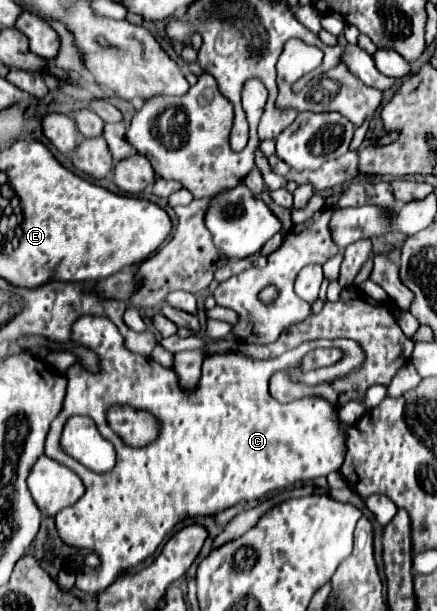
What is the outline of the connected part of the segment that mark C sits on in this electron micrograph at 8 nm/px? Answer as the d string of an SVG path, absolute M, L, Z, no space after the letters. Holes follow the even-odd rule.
M91 315L81 317L73 325L71 341L81 343L85 347L91 347L99 355L101 371L89 373L81 367L79 361L65 371L65 375L69 379L67 397L65 397L65 405L63 405L61 415L51 423L47 443L45 443L45 455L51 459L57 459L59 463L73 469L83 479L83 483L87 487L85 495L75 505L61 509L55 515L59 537L67 545L77 547L77 549L93 549L99 555L101 565L97 569L84 566L76 573L75 587L83 593L95 595L95 593L107 589L107 585L111 585L111 581L115 581L115 577L123 575L127 569L145 561L149 555L155 553L155 549L161 545L161 541L183 519L187 519L191 515L193 517L207 517L207 515L221 513L221 511L233 507L235 503L259 499L261 495L265 495L269 491L289 487L297 481L323 477L331 471L337 471L343 463L345 437L339 431L341 421L337 419L333 405L329 405L321 397L301 397L301 399L295 399L291 403L279 403L269 393L269 379L275 371L291 369L293 363L299 363L303 359L303 355L315 347L337 347L343 351L343 357L337 363L333 363L331 367L303 373L301 381L307 385L317 385L321 381L341 377L345 373L349 373L353 367L361 365L363 357L365 357L359 343L355 343L351 339L307 341L307 343L301 343L299 347L275 357L275 359L265 359L265 361L255 361L255 359L251 359L239 351L225 353L225 355L207 355L203 359L203 373L201 373L199 389L191 395L185 395L179 389L173 369L165 369L163 365L155 363L149 357L135 355L135 353L127 351L123 347L123 337L119 335L117 327L105 317L91 317ZM115 403L117 405L143 407L143 409L151 411L161 421L159 439L145 449L127 447L111 431L111 427L107 425L107 419L105 419L107 409ZM71 415L89 415L97 423L97 429L101 431L101 435L113 443L113 447L117 451L117 463L111 471L95 473L95 471L79 465L77 461L73 461L73 457L67 457L63 451L57 451L57 435L61 435L63 419L67 419Z

